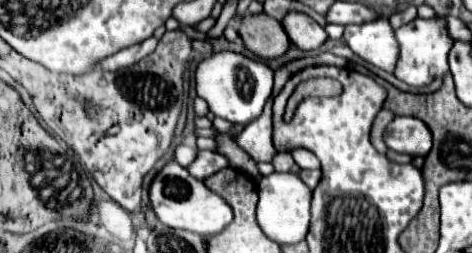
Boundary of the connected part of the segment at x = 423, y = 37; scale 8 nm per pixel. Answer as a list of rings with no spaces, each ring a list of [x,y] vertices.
[[[444,17],[414,19],[408,25],[396,29],[396,39],[400,43],[400,59],[396,63],[394,75],[404,83],[412,87],[422,87],[448,71],[448,53],[454,45],[454,39],[448,35],[448,25]]]

